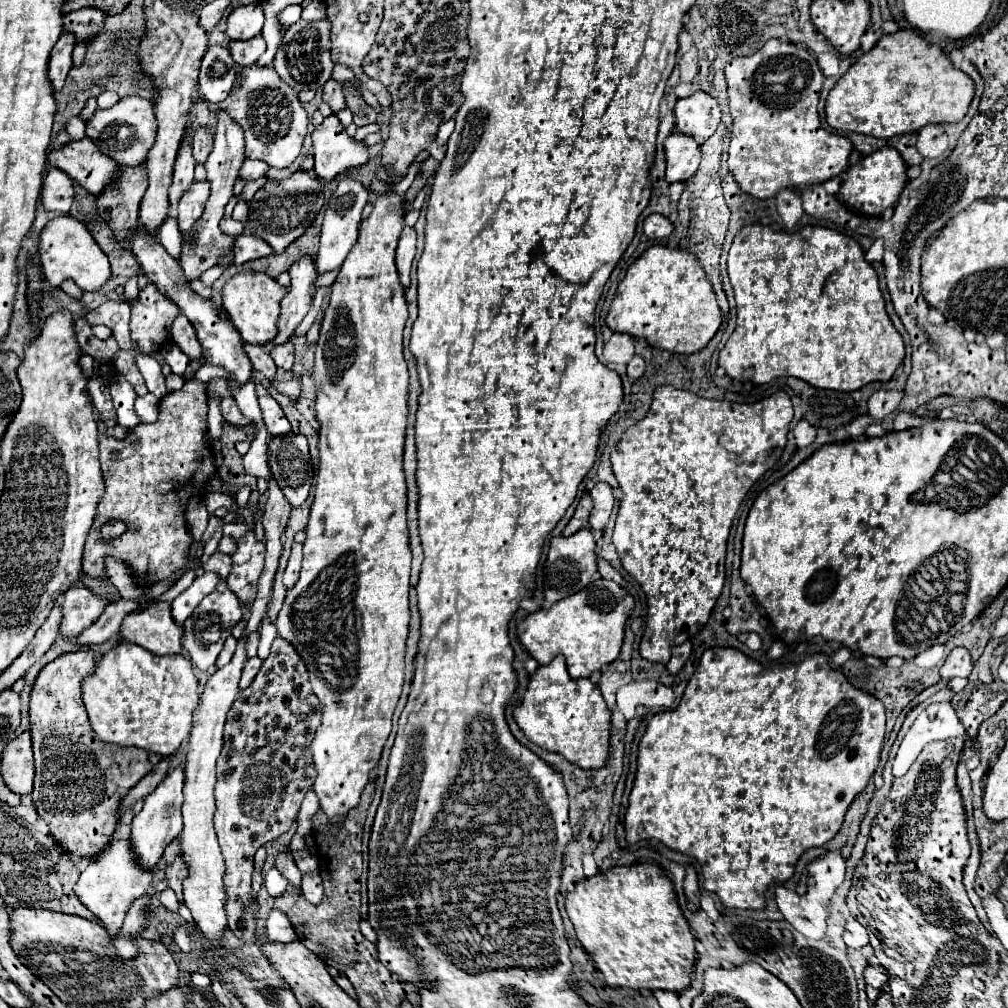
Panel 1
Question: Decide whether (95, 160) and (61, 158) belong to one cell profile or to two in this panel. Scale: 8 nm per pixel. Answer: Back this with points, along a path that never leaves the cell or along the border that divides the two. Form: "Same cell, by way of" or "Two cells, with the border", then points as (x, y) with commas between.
Same cell, by way of (83, 161), (71, 162)

